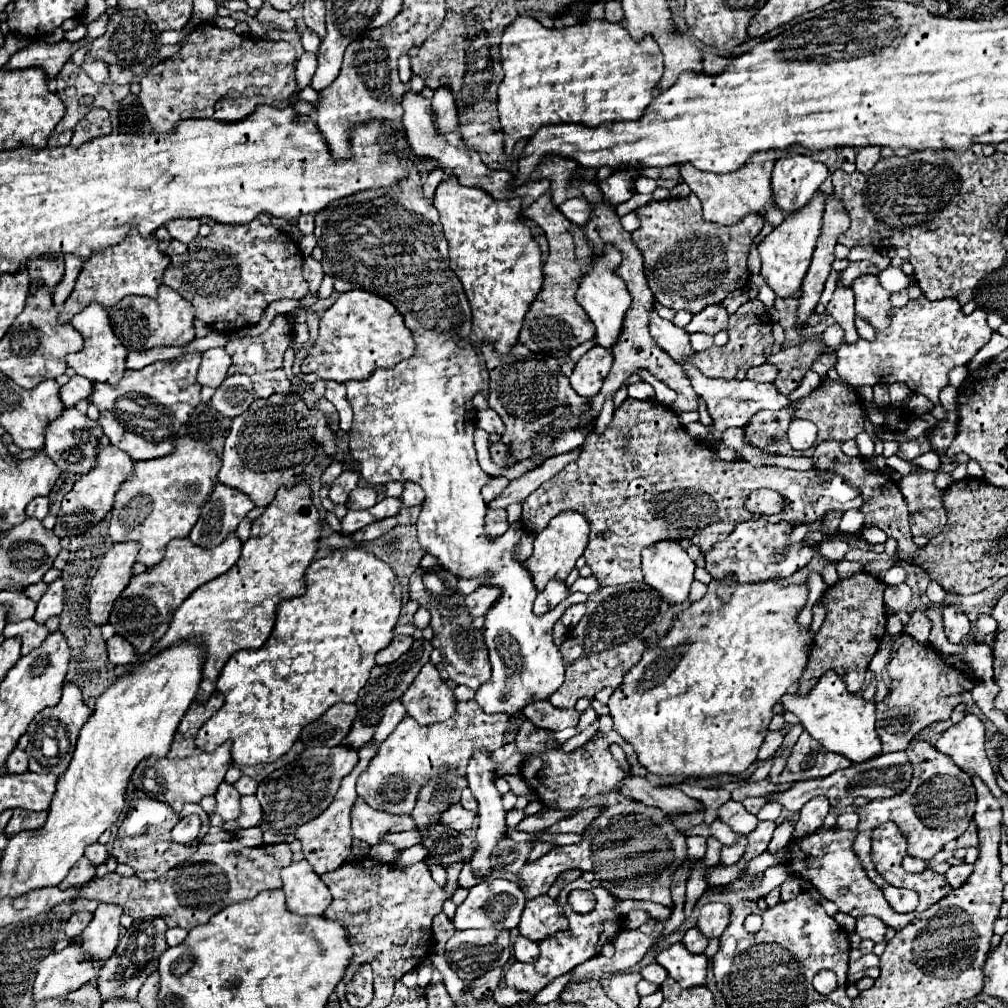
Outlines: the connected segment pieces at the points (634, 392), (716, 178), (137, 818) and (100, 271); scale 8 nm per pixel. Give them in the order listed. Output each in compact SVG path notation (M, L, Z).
M640 381L640 383L634 383L634 385L628 385L628 395L634 397L634 399L648 401L648 399L654 399L654 389L652 389L650 383Z
M776 151L754 153L746 161L746 165L742 165L738 171L724 173L724 175L698 171L694 165L680 165L680 175L682 175L684 183L688 183L690 189L700 197L706 221L712 221L718 225L734 225L740 219L744 219L748 213L760 213L760 215L766 215L766 219L774 227L778 227L786 219L786 213L780 213L780 209L774 209L774 205L772 205L770 175L772 175L776 157L778 157Z
M138 791L136 797L132 799L132 803L130 803L130 811L128 811L126 819L122 821L122 825L118 829L118 837L116 837L114 847L112 847L112 857L116 857L118 863L130 865L136 871L136 877L140 877L140 879L150 881L150 879L162 877L166 871L170 871L176 865L184 863L196 851L198 843L180 845L180 843L172 841L172 835L170 835L172 827L182 817L186 817L190 813L198 813L200 819L202 819L202 831L200 831L200 839L202 839L210 829L210 817L198 803L196 805L186 805L184 811L178 815L172 809L168 809L168 805L164 805L164 803L160 803L156 799L150 799L148 795Z
M136 229L120 243L114 245L112 249L106 249L102 253L94 253L86 263L84 269L80 271L80 277L76 281L76 289L64 303L64 309L58 317L60 325L70 323L70 319L80 313L84 307L90 303L100 303L102 307L112 307L116 305L122 297L128 295L144 295L144 297L156 297L158 287L162 285L162 275L170 265L170 257L166 257L160 247L156 237L140 237Z

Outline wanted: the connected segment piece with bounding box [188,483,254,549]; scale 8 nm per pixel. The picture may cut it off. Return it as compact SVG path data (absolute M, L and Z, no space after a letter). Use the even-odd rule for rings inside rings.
M216 485L210 499L202 507L202 515L188 539L198 547L216 547L220 545L232 531L236 531L238 523L254 509L250 497L244 497L238 489L228 489L224 485Z

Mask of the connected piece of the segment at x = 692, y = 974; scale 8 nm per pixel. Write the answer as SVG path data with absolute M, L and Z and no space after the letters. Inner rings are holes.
M682 943L670 945L668 949L660 951L656 955L656 963L662 965L668 975L684 989L692 985L704 985L706 981L708 959L704 955L690 953Z

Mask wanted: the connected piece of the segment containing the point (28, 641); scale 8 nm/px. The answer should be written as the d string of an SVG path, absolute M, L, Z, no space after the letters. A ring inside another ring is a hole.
M24 619L18 623L8 623L4 629L6 637L22 639L22 655L28 655L32 649L40 647L48 635L46 625L36 625L34 619Z

